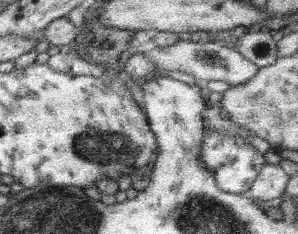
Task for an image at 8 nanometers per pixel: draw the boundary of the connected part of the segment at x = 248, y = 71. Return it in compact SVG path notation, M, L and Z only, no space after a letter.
M182 40L176 42L173 46L166 46L165 48L155 47L153 50L148 50L145 54L161 72L179 70L191 75L194 80L223 80L230 86L246 84L260 70L260 67L256 63L248 60L234 46L223 44L218 40L209 41L205 44L199 41Z

